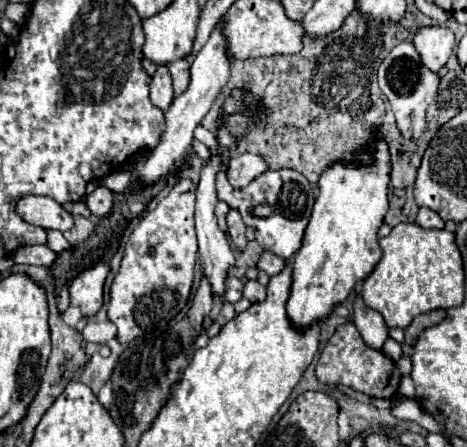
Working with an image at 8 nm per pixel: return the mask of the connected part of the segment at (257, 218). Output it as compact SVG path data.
M268 170L264 172L264 176L258 176L252 184L248 184L248 188L242 190L232 188L230 182L226 180L226 174L220 172L220 176L216 178L216 188L218 188L218 198L224 200L230 208L236 208L242 214L244 224L256 230L256 242L264 250L284 260L290 260L300 250L304 230L308 226L312 206L316 200L312 186L300 172Z

